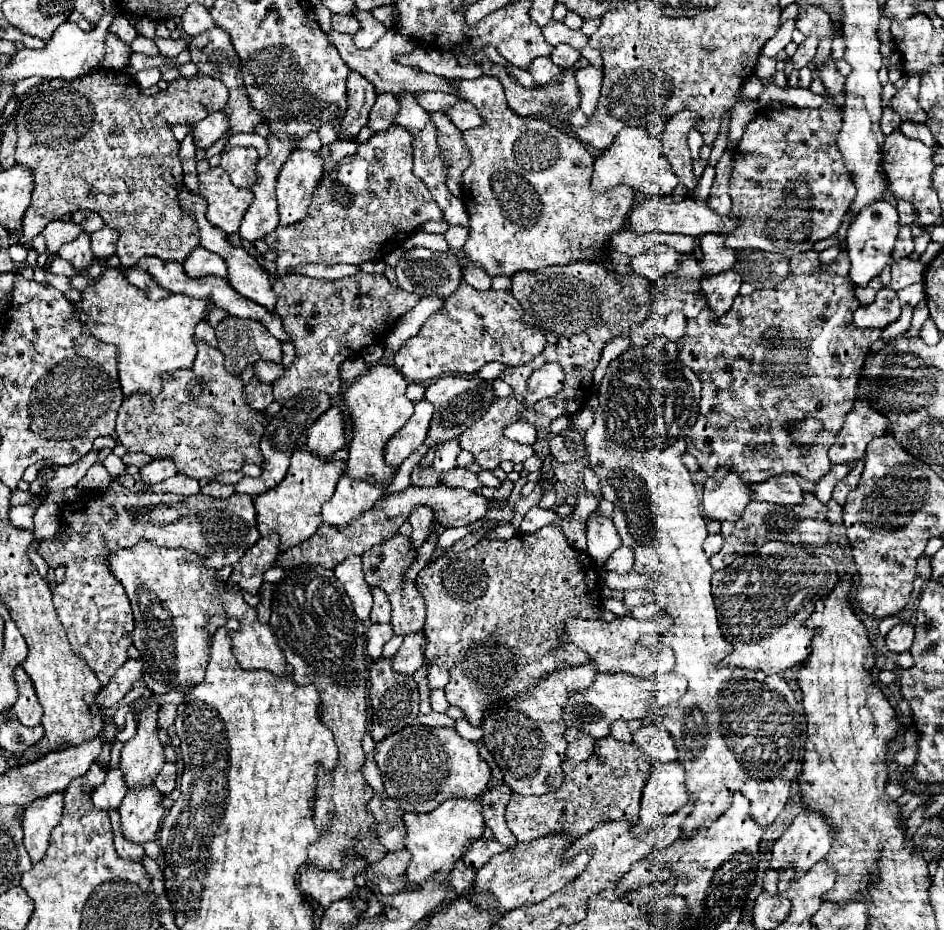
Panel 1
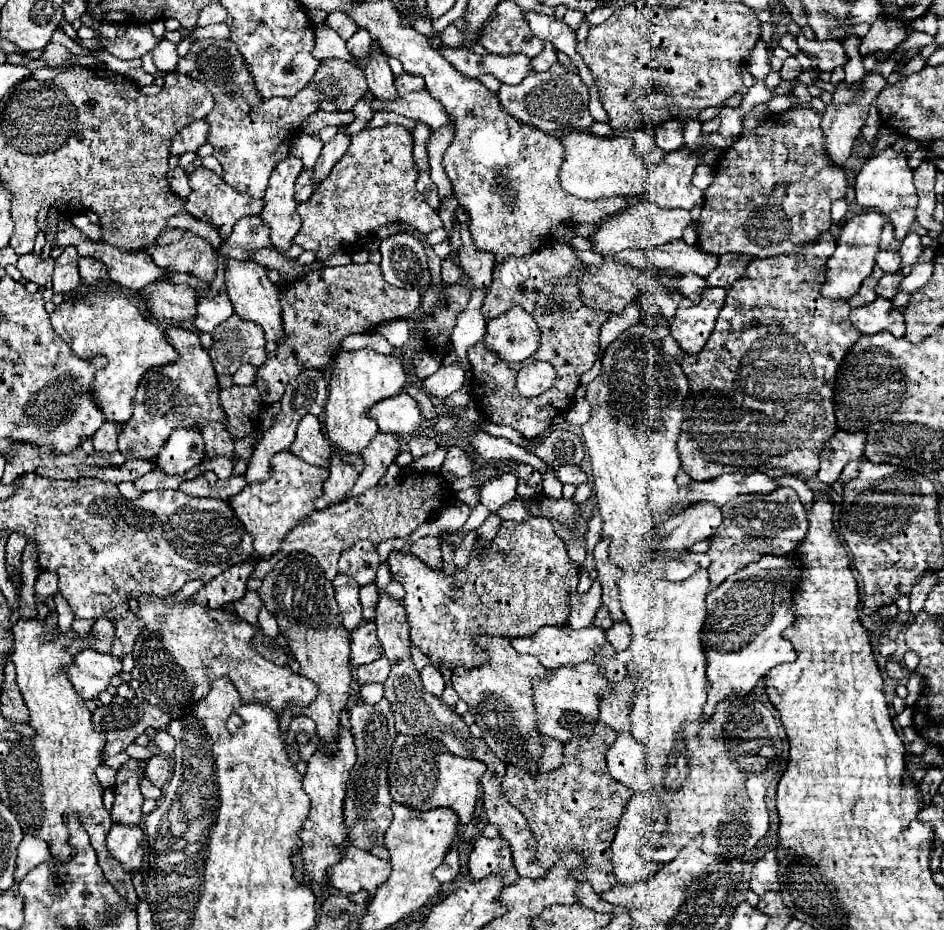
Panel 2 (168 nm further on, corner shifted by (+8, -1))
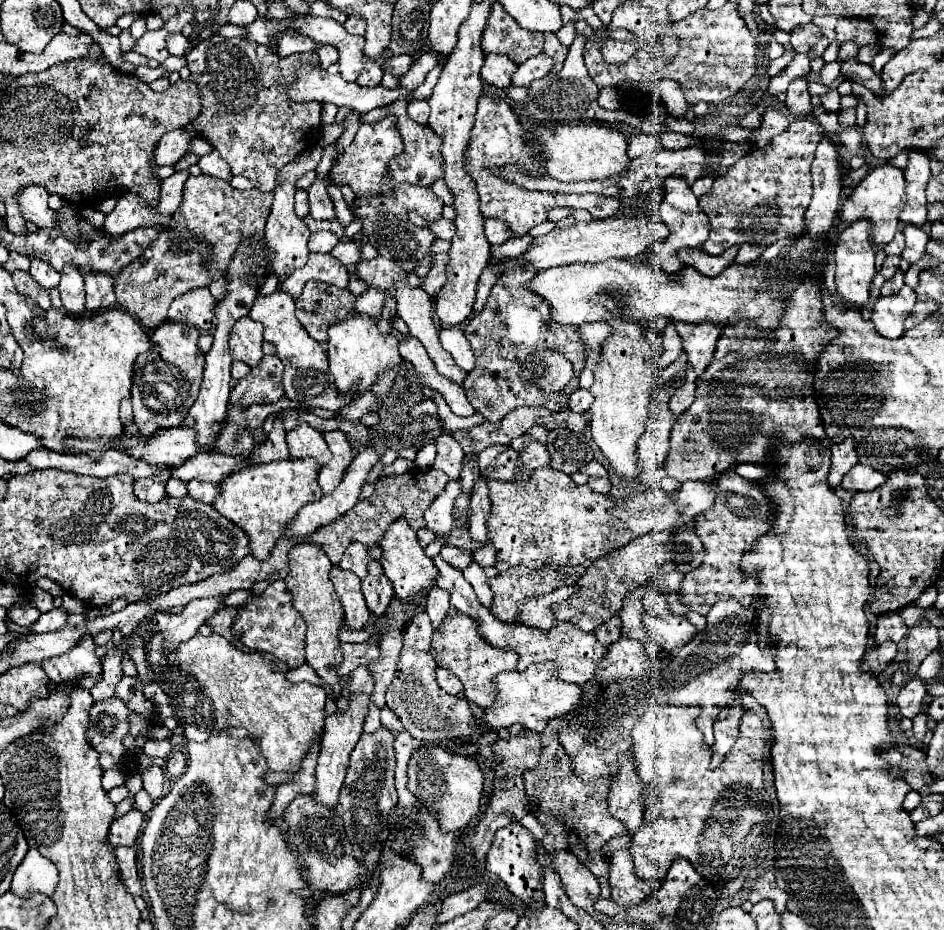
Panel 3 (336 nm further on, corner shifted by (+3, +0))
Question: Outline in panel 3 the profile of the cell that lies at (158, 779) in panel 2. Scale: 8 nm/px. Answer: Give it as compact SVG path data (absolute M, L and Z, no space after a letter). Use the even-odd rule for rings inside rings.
M174 751L174 753L166 759L166 765L164 765L164 769L166 769L166 773L168 773L170 777L180 777L180 775L184 773L184 767L186 767L186 755L180 753L180 751Z

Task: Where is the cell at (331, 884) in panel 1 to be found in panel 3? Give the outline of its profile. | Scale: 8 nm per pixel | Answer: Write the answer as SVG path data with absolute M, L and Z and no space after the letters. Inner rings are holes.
M358 667L356 671L352 671L350 677L350 707L344 713L334 713L328 715L324 721L324 735L322 735L322 749L318 755L318 765L316 765L316 789L312 793L314 803L324 805L326 809L334 811L334 807L338 805L338 795L342 789L342 779L346 775L346 767L350 761L350 753L354 751L360 733L362 733L362 725L364 719L368 715L368 703L370 703L370 695L374 691L374 677L370 675L368 667Z

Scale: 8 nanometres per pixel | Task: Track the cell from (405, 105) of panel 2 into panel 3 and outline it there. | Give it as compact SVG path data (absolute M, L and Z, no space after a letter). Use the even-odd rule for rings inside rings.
M306 65L302 67L300 71L300 77L298 81L294 83L294 87L290 89L290 99L292 101L320 101L320 103L332 103L332 105L338 105L338 107L348 107L348 109L354 109L358 113L366 113L366 111L372 111L376 107L386 107L394 101L410 101L412 97L412 91L410 89L404 89L404 87L398 87L398 89L388 89L388 87L382 87L382 85L374 85L374 87L360 87L358 83L350 83L350 81L344 81L340 75L328 75L326 71L310 71L306 73Z

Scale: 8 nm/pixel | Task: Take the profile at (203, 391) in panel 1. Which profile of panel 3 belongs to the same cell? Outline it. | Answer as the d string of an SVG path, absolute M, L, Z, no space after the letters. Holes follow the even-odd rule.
M164 321L150 335L154 349L140 355L134 363L132 379L132 409L134 423L138 425L140 435L152 435L158 429L180 427L188 409L198 397L202 371L204 371L204 353L198 347L200 331L186 323Z

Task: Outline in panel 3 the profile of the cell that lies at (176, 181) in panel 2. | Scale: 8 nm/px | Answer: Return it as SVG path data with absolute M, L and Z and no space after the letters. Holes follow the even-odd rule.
M178 171L172 177L162 181L162 197L160 197L162 215L176 211L176 207L182 203L182 191L184 191L186 179L188 179L188 171Z

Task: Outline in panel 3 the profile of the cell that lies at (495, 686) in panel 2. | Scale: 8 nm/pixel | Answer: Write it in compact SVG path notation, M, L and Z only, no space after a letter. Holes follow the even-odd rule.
M456 615L452 619L446 619L440 629L432 637L432 657L436 657L436 663L448 671L452 671L464 685L464 697L470 703L480 705L482 709L490 707L494 701L494 675L500 671L514 671L518 663L516 651L506 651L500 647L490 647L486 639L482 639L478 631L478 623L474 619L464 619L462 615Z

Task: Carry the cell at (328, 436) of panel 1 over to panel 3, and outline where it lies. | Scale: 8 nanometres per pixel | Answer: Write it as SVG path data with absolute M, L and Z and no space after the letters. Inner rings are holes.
M304 421L296 429L286 433L286 443L290 449L290 457L296 459L314 457L318 465L326 465L330 461L330 449L324 441L324 433L310 427Z

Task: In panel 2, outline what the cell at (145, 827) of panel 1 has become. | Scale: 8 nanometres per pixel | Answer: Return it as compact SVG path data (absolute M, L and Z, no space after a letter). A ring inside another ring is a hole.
M113 824L107 836L107 848L111 856L123 866L125 872L135 874L141 868L143 860L143 830L141 826L123 826Z

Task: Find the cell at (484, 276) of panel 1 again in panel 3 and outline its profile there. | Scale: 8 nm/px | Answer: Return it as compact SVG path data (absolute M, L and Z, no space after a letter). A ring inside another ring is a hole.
M446 253L434 255L434 265L432 265L430 273L422 279L422 289L428 295L434 297L444 287L446 279L448 279L448 271L446 269L448 269L448 255Z

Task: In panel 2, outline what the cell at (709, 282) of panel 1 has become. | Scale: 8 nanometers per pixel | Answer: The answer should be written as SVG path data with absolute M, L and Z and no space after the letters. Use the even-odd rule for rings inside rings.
M707 288L699 304L689 304L689 300L679 302L669 332L685 354L697 354L703 350L715 328L717 314L725 304L725 296L725 288Z

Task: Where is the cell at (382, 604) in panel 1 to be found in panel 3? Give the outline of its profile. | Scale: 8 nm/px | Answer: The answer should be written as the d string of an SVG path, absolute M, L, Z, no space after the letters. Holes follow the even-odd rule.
M378 561L370 563L368 575L366 575L366 579L362 579L362 591L364 591L364 599L366 599L370 613L374 617L382 615L386 611L390 599L394 597L394 587L386 579Z

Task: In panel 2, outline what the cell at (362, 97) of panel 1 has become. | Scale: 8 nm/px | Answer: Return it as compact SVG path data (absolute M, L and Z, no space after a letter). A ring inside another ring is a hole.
M341 130L331 142L327 142L321 150L321 156L317 160L317 164L313 166L313 182L319 184L327 178L327 174L331 172L331 168L339 162L339 158L345 154L345 150L349 148L349 136Z

